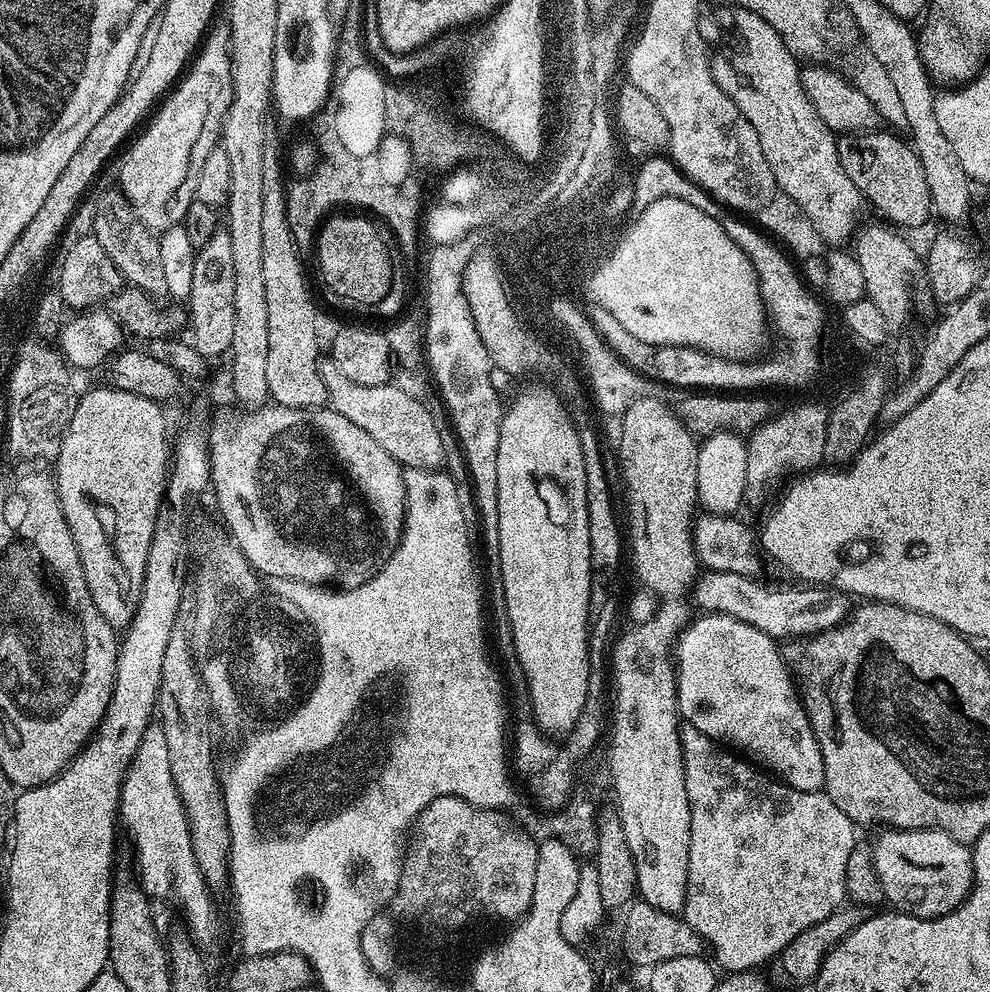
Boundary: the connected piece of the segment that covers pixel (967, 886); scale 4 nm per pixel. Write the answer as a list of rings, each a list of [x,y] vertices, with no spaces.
[[[888,828],[881,832],[872,848],[874,870],[878,870],[885,901],[893,909],[933,920],[950,914],[966,899],[973,886],[969,845],[950,838],[940,828]]]

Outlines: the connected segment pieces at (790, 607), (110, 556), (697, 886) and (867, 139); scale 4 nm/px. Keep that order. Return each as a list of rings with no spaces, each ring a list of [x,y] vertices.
[[[705,571],[693,584],[692,600],[701,611],[738,618],[780,642],[820,635],[828,629],[839,627],[851,613],[849,597],[835,589],[804,586],[798,590],[772,590],[760,582],[755,577],[730,574],[729,571]]]
[[[111,386],[84,392],[61,438],[60,452],[54,465],[62,514],[66,514],[70,534],[78,546],[86,586],[90,586],[94,606],[98,606],[98,614],[106,618],[110,627],[127,629],[138,610],[156,518],[166,500],[170,475],[170,430],[164,421],[163,407],[155,400]]]
[[[684,724],[684,725],[683,725],[683,727],[681,727],[681,729],[680,729],[680,745],[681,745],[681,746],[682,746],[682,758],[683,758],[683,759],[684,759],[684,773],[685,773],[685,774],[686,774],[686,794],[687,794],[687,795],[688,795],[688,797],[689,797],[689,798],[690,798],[690,854],[689,854],[689,855],[688,855],[688,885],[687,885],[687,886],[686,886],[686,898],[685,898],[685,899],[684,899],[684,910],[683,910],[683,913],[682,913],[682,919],[683,919],[683,920],[685,920],[685,921],[686,921],[686,923],[688,923],[688,925],[689,925],[689,926],[690,926],[690,927],[692,927],[692,928],[693,928],[693,929],[694,929],[694,931],[695,931],[695,932],[697,932],[697,933],[698,933],[698,934],[699,934],[699,936],[700,936],[700,937],[701,937],[701,938],[702,938],[702,939],[703,939],[703,940],[704,940],[704,943],[705,943],[705,945],[707,945],[707,947],[708,947],[708,948],[709,948],[709,949],[710,949],[710,952],[711,952],[711,948],[712,948],[712,952],[713,952],[713,954],[714,954],[714,955],[716,955],[716,960],[717,960],[717,961],[716,961],[716,960],[715,960],[715,963],[716,963],[716,964],[717,964],[717,965],[719,965],[719,967],[720,967],[720,968],[721,968],[721,966],[722,966],[722,967],[724,967],[724,968],[725,968],[725,969],[724,969],[724,970],[723,970],[723,971],[724,971],[724,972],[725,972],[725,973],[728,973],[728,974],[729,974],[729,973],[734,973],[734,972],[749,972],[749,971],[751,971],[751,970],[756,970],[756,969],[759,969],[759,968],[760,968],[760,966],[759,966],[759,964],[764,964],[764,963],[766,963],[766,962],[767,962],[767,960],[770,960],[770,959],[772,959],[772,961],[773,961],[773,960],[774,960],[774,959],[775,959],[775,958],[776,958],[776,957],[779,957],[779,955],[780,955],[780,953],[781,953],[781,952],[783,952],[783,950],[784,950],[784,948],[785,948],[785,946],[786,946],[786,945],[788,945],[788,944],[789,944],[789,943],[790,943],[790,942],[794,942],[794,938],[798,938],[798,934],[802,934],[802,930],[810,930],[810,926],[814,926],[814,925],[815,925],[815,924],[817,924],[817,923],[818,923],[818,922],[822,922],[822,918],[830,918],[830,914],[831,914],[831,913],[832,913],[832,912],[834,912],[834,911],[836,911],[836,909],[837,909],[837,908],[839,908],[839,907],[841,907],[841,905],[843,905],[843,904],[844,904],[844,903],[845,903],[845,900],[846,900],[846,861],[848,861],[848,859],[850,859],[850,850],[854,850],[854,846],[855,846],[855,845],[856,845],[856,843],[857,843],[857,842],[858,842],[858,836],[856,836],[856,832],[858,832],[858,828],[857,828],[857,825],[855,825],[855,824],[853,824],[853,822],[852,822],[852,820],[851,820],[851,819],[850,819],[850,818],[846,818],[846,814],[842,814],[842,810],[838,810],[838,806],[834,806],[834,802],[833,802],[833,801],[832,801],[832,799],[830,799],[830,798],[829,798],[829,796],[828,796],[828,793],[827,793],[827,792],[825,792],[825,791],[823,791],[823,790],[821,790],[821,791],[819,791],[819,792],[807,792],[807,791],[806,791],[806,790],[794,790],[794,789],[793,789],[793,788],[792,788],[792,787],[791,787],[791,786],[790,786],[790,785],[788,785],[788,784],[782,784],[782,783],[780,783],[780,781],[779,781],[779,780],[777,780],[777,779],[775,779],[775,778],[773,778],[773,777],[772,777],[772,776],[771,776],[771,775],[768,775],[768,774],[765,774],[765,773],[764,773],[764,772],[763,772],[763,771],[760,771],[760,770],[757,770],[757,769],[756,769],[756,768],[755,768],[755,767],[753,767],[753,765],[752,765],[752,764],[751,764],[751,763],[749,763],[749,761],[748,761],[748,760],[747,760],[747,759],[744,759],[744,758],[741,758],[741,757],[740,757],[740,756],[739,756],[739,755],[736,755],[736,754],[733,754],[733,753],[732,753],[732,752],[731,752],[731,751],[728,751],[728,750],[725,750],[725,749],[724,749],[724,748],[723,748],[723,747],[721,747],[721,745],[719,745],[719,744],[717,744],[717,743],[716,743],[716,741],[715,741],[715,740],[712,740],[712,739],[710,739],[710,738],[709,738],[709,737],[708,737],[708,736],[707,736],[707,735],[706,735],[706,734],[702,734],[702,730],[698,730],[698,729],[697,729],[697,728],[695,728],[695,727],[694,727],[694,726],[690,726],[690,725],[689,725],[689,724]]]
[[[884,131],[841,135],[836,145],[842,170],[846,170],[850,182],[858,186],[861,196],[885,216],[881,217],[889,225],[899,226],[901,229],[920,228],[927,222],[928,215],[931,217],[934,212],[922,162],[918,162],[918,154],[907,139],[899,140],[895,131]]]

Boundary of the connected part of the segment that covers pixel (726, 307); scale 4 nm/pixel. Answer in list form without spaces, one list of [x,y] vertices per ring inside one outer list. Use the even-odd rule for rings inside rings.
[[[658,198],[658,202],[650,202],[650,206],[639,209],[634,222],[633,236],[628,236],[628,241],[625,244],[620,244],[618,254],[614,254],[612,260],[607,260],[604,263],[604,268],[597,270],[596,275],[589,276],[589,298],[593,305],[597,304],[598,307],[605,308],[612,315],[609,317],[622,326],[622,330],[634,334],[634,338],[638,338],[638,342],[650,343],[654,346],[688,347],[709,352],[727,360],[751,361],[764,352],[762,350],[764,343],[768,340],[768,332],[770,336],[770,324],[766,319],[766,301],[760,296],[760,283],[752,263],[742,254],[742,250],[738,250],[734,238],[730,238],[730,234],[726,234],[726,230],[722,230],[716,216],[706,214],[706,210],[698,210],[696,207],[690,206],[690,202],[682,202],[681,198]]]

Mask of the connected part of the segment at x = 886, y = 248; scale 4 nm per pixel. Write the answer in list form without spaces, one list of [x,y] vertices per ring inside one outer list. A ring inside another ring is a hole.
[[[884,222],[879,223],[865,223],[857,231],[854,237],[854,255],[866,278],[867,299],[872,300],[878,310],[882,310],[882,315],[890,326],[896,326],[907,322],[908,311],[912,308],[912,276],[908,273],[912,248],[899,236],[901,233],[895,227]]]

